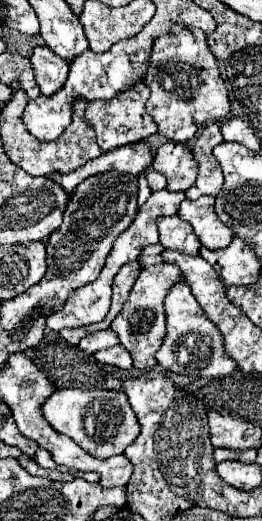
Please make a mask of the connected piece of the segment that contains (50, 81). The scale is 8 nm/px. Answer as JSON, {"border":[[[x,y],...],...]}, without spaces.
{"border":[[[37,46],[31,54],[31,66],[41,94],[51,96],[63,88],[63,82],[67,80],[69,72],[69,62],[59,58],[53,50],[49,50],[47,46]]]}

